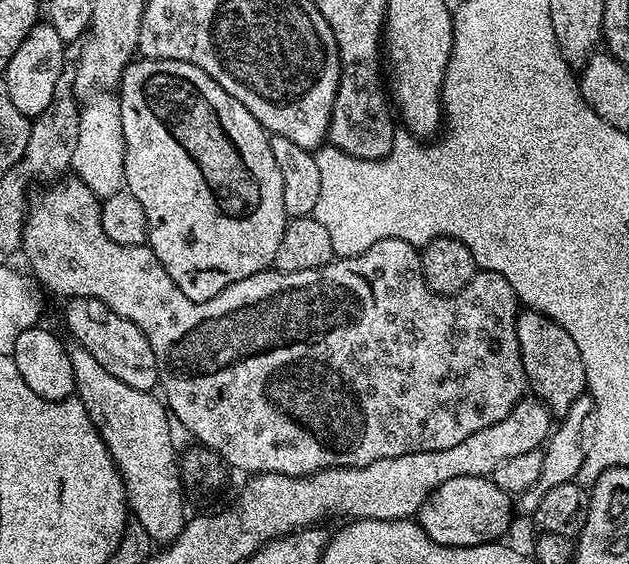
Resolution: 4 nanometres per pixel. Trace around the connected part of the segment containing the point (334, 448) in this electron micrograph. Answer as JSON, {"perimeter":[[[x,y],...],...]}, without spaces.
{"perimeter":[[[74,175],[64,176],[62,179],[48,184],[46,189],[47,193],[41,194],[36,201],[34,198],[34,200],[28,204],[27,217],[23,220],[23,244],[21,246],[21,253],[22,256],[27,256],[27,261],[31,264],[32,270],[30,269],[30,272],[33,274],[34,280],[38,282],[44,290],[50,291],[50,289],[52,289],[53,292],[60,293],[63,299],[73,297],[92,297],[93,299],[97,299],[101,303],[108,305],[117,315],[121,315],[125,319],[132,321],[149,339],[149,347],[153,347],[153,355],[159,364],[159,385],[161,386],[161,390],[163,389],[164,394],[162,393],[162,396],[165,398],[165,404],[169,410],[170,416],[174,418],[178,424],[180,421],[180,423],[199,440],[196,442],[198,442],[200,446],[212,449],[232,470],[234,470],[233,468],[240,469],[243,475],[276,473],[277,475],[289,475],[290,477],[307,477],[310,473],[316,473],[322,469],[332,469],[333,467],[361,467],[369,463],[377,463],[377,459],[393,459],[397,455],[409,455],[413,451],[445,451],[445,447],[453,447],[456,443],[461,443],[461,439],[467,438],[468,435],[473,435],[473,431],[481,431],[481,427],[489,427],[493,423],[505,419],[505,415],[509,415],[509,411],[513,411],[515,404],[517,404],[518,401],[522,401],[525,396],[523,360],[521,359],[519,340],[517,339],[517,331],[515,330],[515,324],[521,312],[521,302],[519,298],[515,296],[513,287],[509,287],[509,279],[505,279],[503,275],[488,273],[486,271],[476,272],[475,277],[469,279],[469,283],[465,283],[465,287],[461,287],[461,291],[451,294],[450,297],[442,297],[440,293],[434,293],[425,283],[423,268],[419,262],[421,253],[416,246],[405,243],[401,239],[381,239],[377,243],[373,243],[373,247],[369,247],[356,257],[340,257],[333,259],[329,264],[322,265],[316,269],[310,269],[309,271],[297,271],[296,273],[264,271],[254,273],[245,279],[241,279],[237,283],[233,283],[229,287],[225,287],[225,291],[221,291],[213,299],[194,301],[186,297],[186,295],[179,290],[177,283],[173,283],[173,279],[169,279],[165,267],[161,267],[157,255],[150,247],[147,245],[122,245],[121,243],[113,243],[113,239],[109,239],[109,235],[105,235],[105,231],[101,231],[100,198],[95,197],[93,191],[89,191],[89,187],[85,187],[85,183],[81,183],[78,177]]]}

